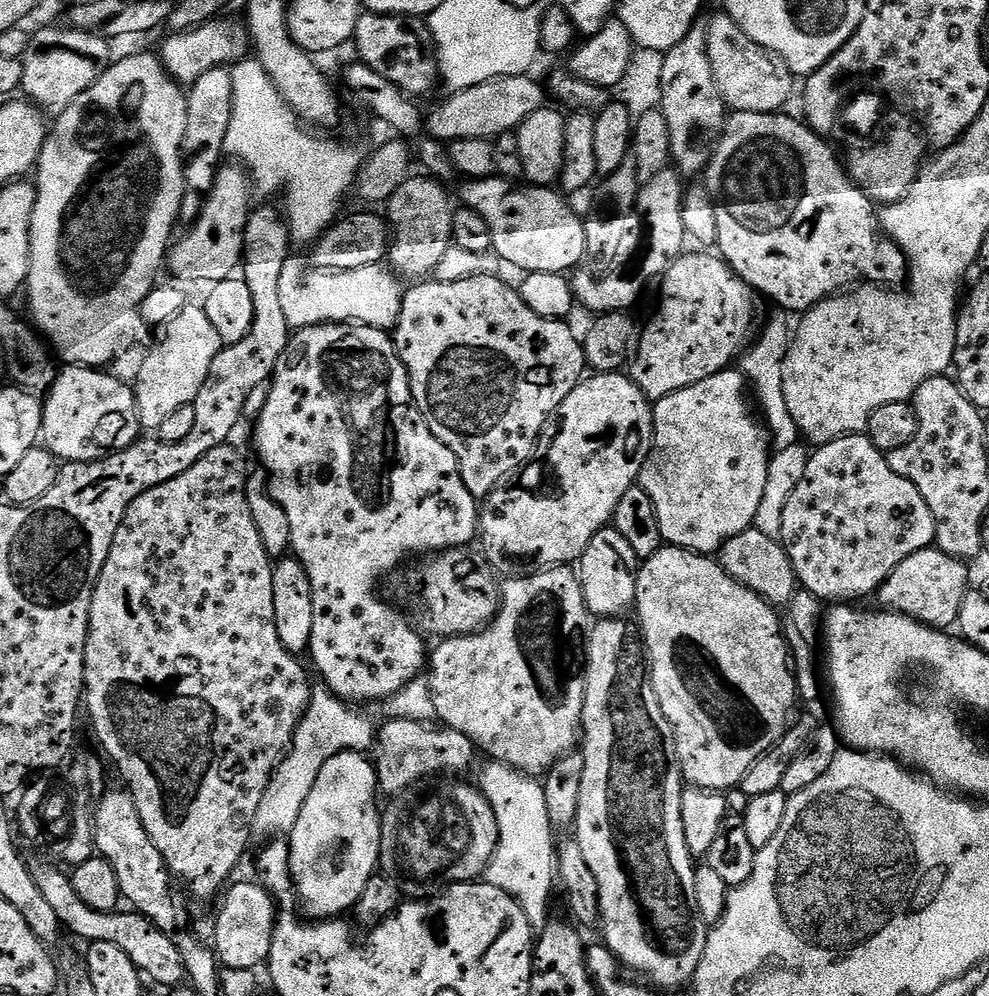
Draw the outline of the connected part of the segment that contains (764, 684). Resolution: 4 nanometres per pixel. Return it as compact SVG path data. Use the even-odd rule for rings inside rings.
M661 546L650 559L639 565L636 574L634 612L640 615L640 628L644 631L643 647L646 649L646 664L650 669L652 689L658 698L658 706L662 706L662 714L666 714L666 722L670 722L674 730L680 769L684 771L685 781L693 788L706 788L721 794L727 793L729 789L735 789L742 784L747 772L755 766L761 756L768 752L773 744L779 742L789 725L788 715L791 714L796 702L798 703L796 678L793 665L790 663L789 646L780 625L781 613L754 590L750 590L745 584L738 583L721 566L719 559L708 554L690 552L686 548L671 546Z

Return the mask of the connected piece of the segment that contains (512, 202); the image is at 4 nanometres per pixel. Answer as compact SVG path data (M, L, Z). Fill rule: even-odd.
M495 174L472 178L460 188L460 196L464 199L461 201L463 207L482 214L486 226L490 226L492 251L506 262L514 262L521 273L571 273L577 267L575 264L585 259L588 251L582 217L574 212L563 195L560 197L552 192L556 190L551 187L516 187L520 186Z

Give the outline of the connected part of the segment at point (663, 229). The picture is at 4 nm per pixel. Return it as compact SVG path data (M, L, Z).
M672 166L664 168L662 174L654 174L654 178L643 181L635 206L635 211L639 215L641 212L645 222L648 223L648 253L641 258L640 269L636 272L640 280L648 280L651 276L663 277L664 271L670 267L673 260L685 251L686 233L682 226L682 202L685 187L681 173Z

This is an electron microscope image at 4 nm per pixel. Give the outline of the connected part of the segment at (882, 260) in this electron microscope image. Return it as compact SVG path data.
M733 111L724 121L724 130L720 139L716 141L712 158L706 169L706 183L712 200L716 204L718 214L718 238L715 247L719 255L727 260L728 265L734 269L737 276L742 277L753 290L761 297L769 296L781 309L789 313L803 314L822 300L829 299L839 288L847 289L851 280L860 280L869 276L878 286L900 286L905 283L910 271L908 259L899 246L885 235L880 227L880 217L877 205L868 197L867 192L848 175L845 165L832 153L832 148L827 144L827 139L821 138L808 127L807 123L795 120L792 116L784 116L780 112L738 112Z

